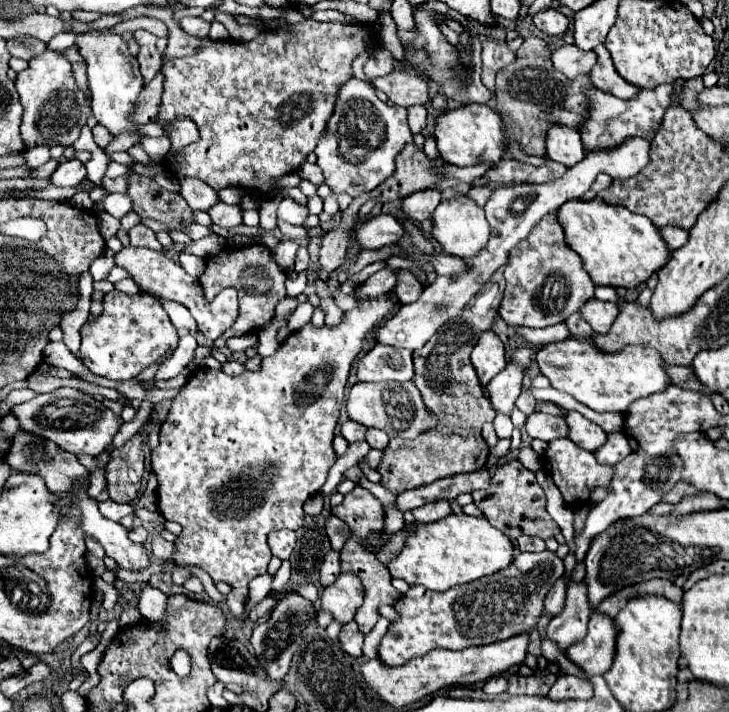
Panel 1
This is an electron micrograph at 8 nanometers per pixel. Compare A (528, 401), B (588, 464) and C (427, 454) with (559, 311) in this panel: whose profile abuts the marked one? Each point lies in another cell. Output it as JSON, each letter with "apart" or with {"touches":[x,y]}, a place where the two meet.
{"A":"apart","B":"apart","C":{"touches":[504,292]}}

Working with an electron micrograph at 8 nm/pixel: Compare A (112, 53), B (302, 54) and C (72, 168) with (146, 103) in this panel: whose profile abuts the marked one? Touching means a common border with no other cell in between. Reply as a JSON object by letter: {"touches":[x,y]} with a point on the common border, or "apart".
{"A":{"touches":[136,106]},"B":{"touches":[162,92]},"C":"apart"}

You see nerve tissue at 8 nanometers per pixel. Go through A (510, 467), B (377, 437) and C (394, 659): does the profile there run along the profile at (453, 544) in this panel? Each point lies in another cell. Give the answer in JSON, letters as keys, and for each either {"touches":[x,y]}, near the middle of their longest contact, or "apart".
{"A":{"touches":[498,529]},"B":"apart","C":{"touches":[465,583]}}

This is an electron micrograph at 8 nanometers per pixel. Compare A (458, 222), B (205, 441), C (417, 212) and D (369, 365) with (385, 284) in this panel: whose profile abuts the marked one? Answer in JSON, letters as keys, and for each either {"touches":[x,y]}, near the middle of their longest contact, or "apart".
{"A":"apart","B":{"touches":[376,295]},"C":"apart","D":"apart"}

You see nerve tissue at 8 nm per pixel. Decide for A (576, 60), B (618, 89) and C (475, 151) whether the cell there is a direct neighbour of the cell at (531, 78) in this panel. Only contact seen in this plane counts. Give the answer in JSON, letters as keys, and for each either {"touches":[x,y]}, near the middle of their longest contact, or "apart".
{"A":{"touches":[561,71]},"B":{"touches":[591,82]},"C":{"touches":[502,122]}}

